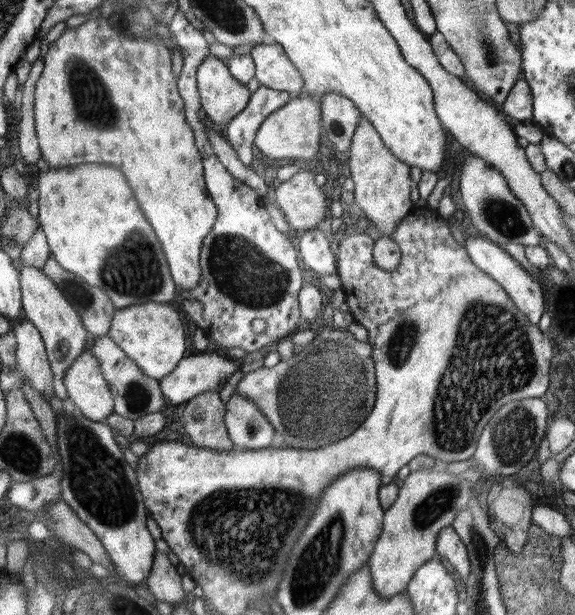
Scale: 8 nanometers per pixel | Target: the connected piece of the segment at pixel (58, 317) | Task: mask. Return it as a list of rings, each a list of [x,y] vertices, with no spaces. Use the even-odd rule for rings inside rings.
[[[20,264],[19,281],[21,288],[21,306],[23,307],[22,316],[26,316],[26,318],[34,324],[43,338],[48,361],[50,361],[52,373],[54,374],[54,394],[56,398],[60,398],[62,402],[64,400],[66,404],[72,404],[72,402],[68,402],[68,392],[66,386],[63,384],[64,372],[69,368],[69,365],[72,364],[72,361],[76,360],[76,357],[80,356],[80,353],[88,348],[91,335],[86,328],[84,328],[80,316],[76,315],[76,310],[68,303],[67,298],[64,297],[64,294],[58,289],[58,286],[54,284],[54,281],[48,279],[48,276],[45,276],[40,269],[34,268],[34,266],[24,266],[24,264]]]

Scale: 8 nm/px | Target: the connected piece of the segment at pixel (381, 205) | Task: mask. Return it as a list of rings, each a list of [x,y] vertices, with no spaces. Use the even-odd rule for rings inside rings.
[[[364,116],[360,120],[354,136],[352,136],[349,169],[350,178],[355,184],[353,192],[356,204],[381,237],[391,238],[391,235],[396,231],[396,226],[414,206],[410,199],[412,196],[410,191],[410,186],[412,186],[411,167],[400,162],[386,148],[374,126]]]

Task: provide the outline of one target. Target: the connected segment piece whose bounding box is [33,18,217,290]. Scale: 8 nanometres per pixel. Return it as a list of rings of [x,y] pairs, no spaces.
[[[89,19],[86,22],[80,24],[77,27],[70,28],[66,26],[62,36],[49,44],[48,52],[44,57],[44,68],[40,77],[36,81],[35,91],[34,91],[34,120],[35,120],[35,130],[36,138],[38,144],[40,144],[40,156],[42,160],[48,162],[50,168],[66,168],[66,166],[76,166],[76,164],[108,164],[108,166],[114,166],[118,168],[128,184],[132,186],[136,198],[138,198],[138,204],[144,212],[144,216],[148,218],[148,222],[152,224],[158,240],[160,240],[160,245],[166,258],[166,263],[174,284],[178,290],[194,290],[198,286],[202,277],[202,272],[200,269],[200,254],[204,245],[204,238],[208,234],[212,233],[212,226],[216,222],[217,218],[217,208],[212,198],[208,194],[205,185],[205,178],[203,175],[203,162],[200,153],[194,144],[194,131],[192,127],[186,122],[185,115],[185,104],[180,96],[177,87],[177,78],[172,73],[172,59],[171,59],[171,48],[170,44],[163,42],[156,38],[138,36],[136,38],[132,37],[132,34],[122,32],[122,26],[120,26],[121,21],[112,23],[106,20],[108,23],[108,31],[106,34],[100,32],[100,26],[98,24],[98,19]]]

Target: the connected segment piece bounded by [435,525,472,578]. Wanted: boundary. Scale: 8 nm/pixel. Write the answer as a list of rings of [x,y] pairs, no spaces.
[[[450,525],[438,533],[435,556],[439,560],[441,557],[446,558],[463,578],[470,574],[472,565],[468,559],[468,551],[458,533]]]

